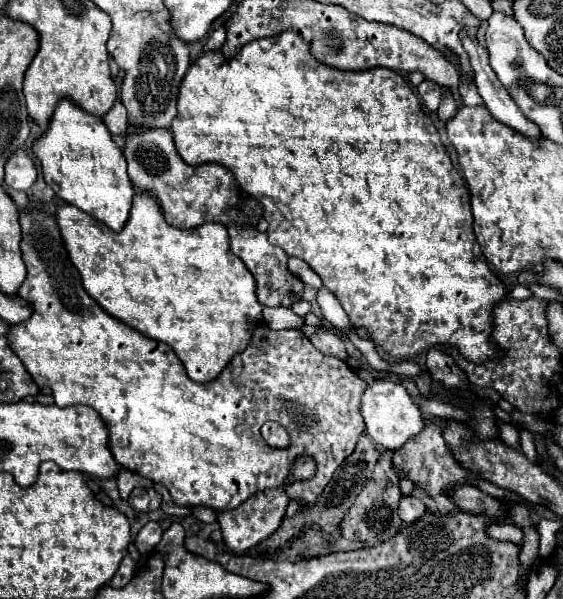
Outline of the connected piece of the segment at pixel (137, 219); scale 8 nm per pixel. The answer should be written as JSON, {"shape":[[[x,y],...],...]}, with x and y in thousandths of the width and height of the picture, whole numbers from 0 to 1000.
{"shape":[[[243,319],[240,329],[236,329],[236,346],[233,346],[233,356],[229,356],[229,366],[222,372],[222,379],[204,389],[197,386],[187,372],[172,369],[169,362],[147,356],[144,349],[130,346],[130,342],[108,342],[98,356],[98,366],[101,366],[101,379],[105,379],[105,389],[108,389],[108,399],[112,399],[112,409],[119,416],[119,426],[123,426],[123,436],[133,442],[133,449],[140,452],[144,459],[144,469],[147,469],[147,482],[194,523],[201,526],[204,533],[211,533],[215,539],[229,543],[233,549],[247,553],[250,559],[265,563],[265,566],[275,566],[275,569],[290,569],[293,576],[307,579],[311,593],[321,599],[321,606],[329,609],[332,616],[332,626],[346,636],[371,636],[375,629],[389,626],[389,619],[400,613],[400,606],[407,606],[410,593],[417,593],[417,586],[432,586],[432,576],[442,573],[442,553],[449,553],[453,539],[464,536],[464,509],[453,496],[453,466],[449,459],[442,456],[442,449],[432,442],[432,436],[425,436],[425,429],[417,429],[410,419],[407,419],[407,392],[403,392],[403,382],[400,376],[389,376],[384,371],[368,371],[353,379],[339,382],[339,386],[318,386],[311,379],[304,379],[293,366],[290,366],[290,352],[275,332],[275,326],[268,319]]]}

